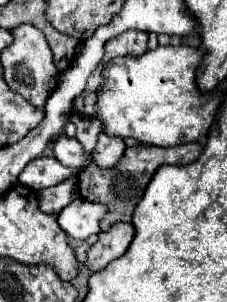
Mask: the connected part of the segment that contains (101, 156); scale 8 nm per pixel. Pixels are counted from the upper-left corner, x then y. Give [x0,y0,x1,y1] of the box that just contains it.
[91,133,125,169]

